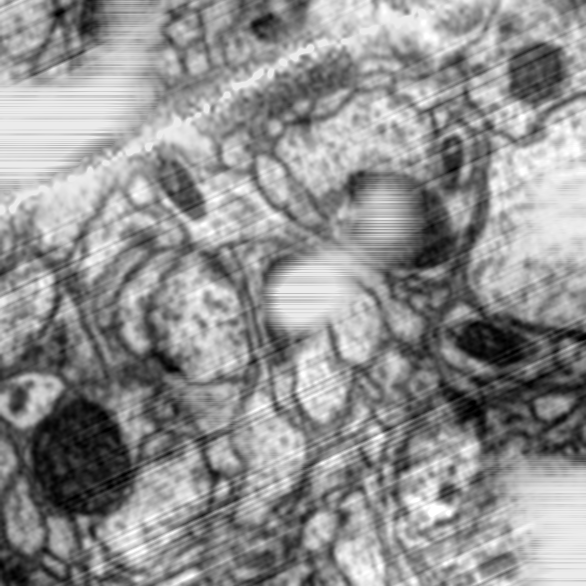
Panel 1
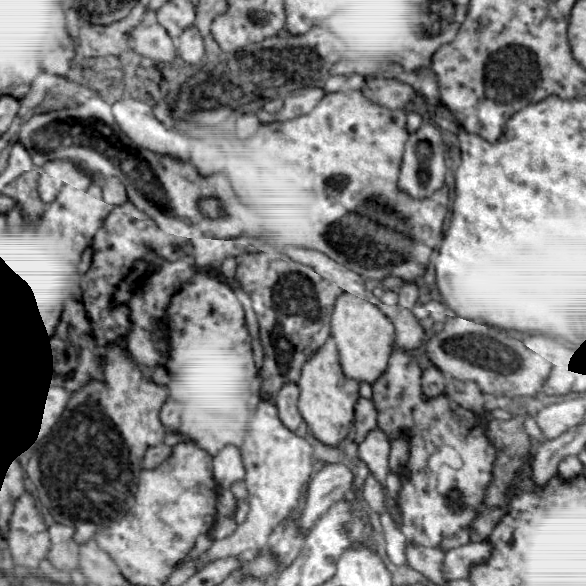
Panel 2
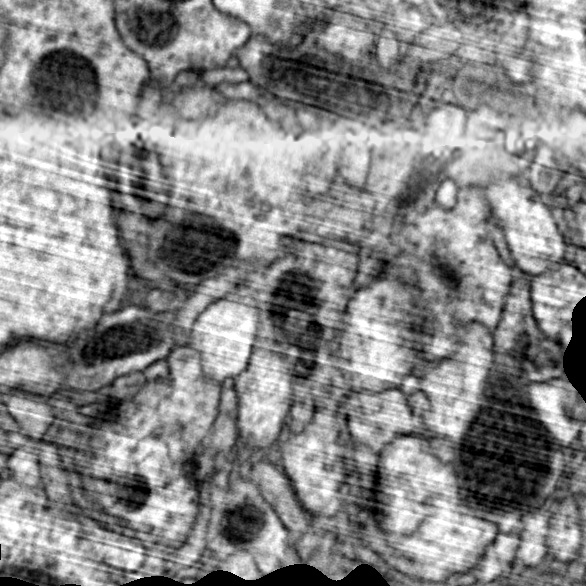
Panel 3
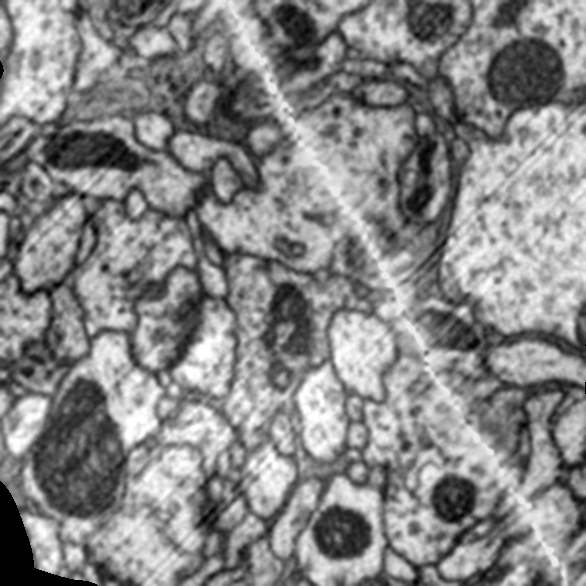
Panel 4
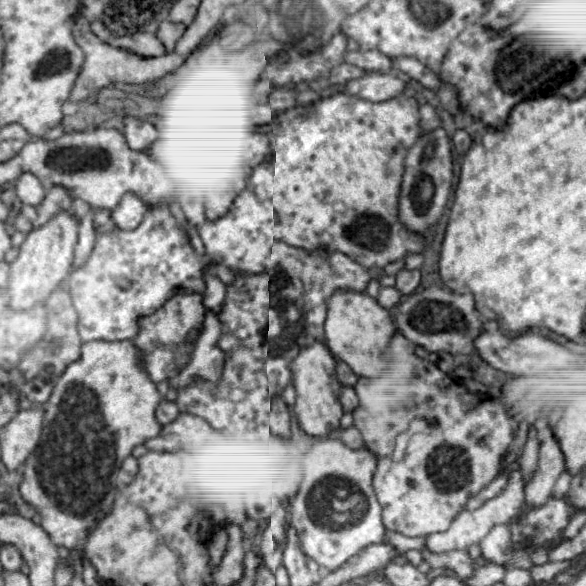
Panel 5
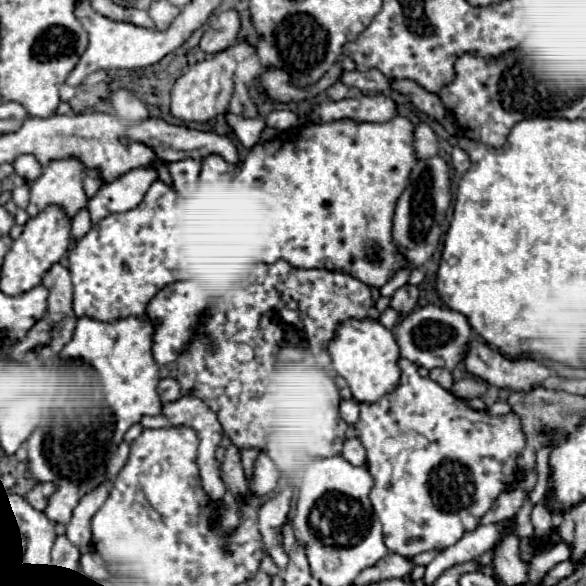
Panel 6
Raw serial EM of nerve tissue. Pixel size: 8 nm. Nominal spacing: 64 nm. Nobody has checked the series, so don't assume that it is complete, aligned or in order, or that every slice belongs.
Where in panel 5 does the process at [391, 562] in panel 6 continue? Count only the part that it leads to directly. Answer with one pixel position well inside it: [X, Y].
[378, 556]

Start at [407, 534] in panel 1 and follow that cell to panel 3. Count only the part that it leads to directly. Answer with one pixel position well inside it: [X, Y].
[158, 561]

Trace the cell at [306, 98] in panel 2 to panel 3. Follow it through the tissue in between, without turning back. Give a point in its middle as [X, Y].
[285, 117]

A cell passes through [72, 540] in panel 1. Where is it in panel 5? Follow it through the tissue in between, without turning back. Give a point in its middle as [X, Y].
[33, 540]

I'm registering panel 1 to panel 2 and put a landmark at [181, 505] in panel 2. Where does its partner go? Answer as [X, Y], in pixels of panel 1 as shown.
[176, 493]

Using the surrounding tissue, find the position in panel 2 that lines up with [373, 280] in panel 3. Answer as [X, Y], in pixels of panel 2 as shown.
[219, 286]

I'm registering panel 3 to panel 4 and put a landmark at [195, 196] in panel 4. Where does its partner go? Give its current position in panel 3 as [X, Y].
[387, 184]

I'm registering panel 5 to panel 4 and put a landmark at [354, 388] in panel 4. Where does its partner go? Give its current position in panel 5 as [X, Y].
[347, 359]

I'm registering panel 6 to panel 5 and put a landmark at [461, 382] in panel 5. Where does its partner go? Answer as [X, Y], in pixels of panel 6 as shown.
[462, 401]

